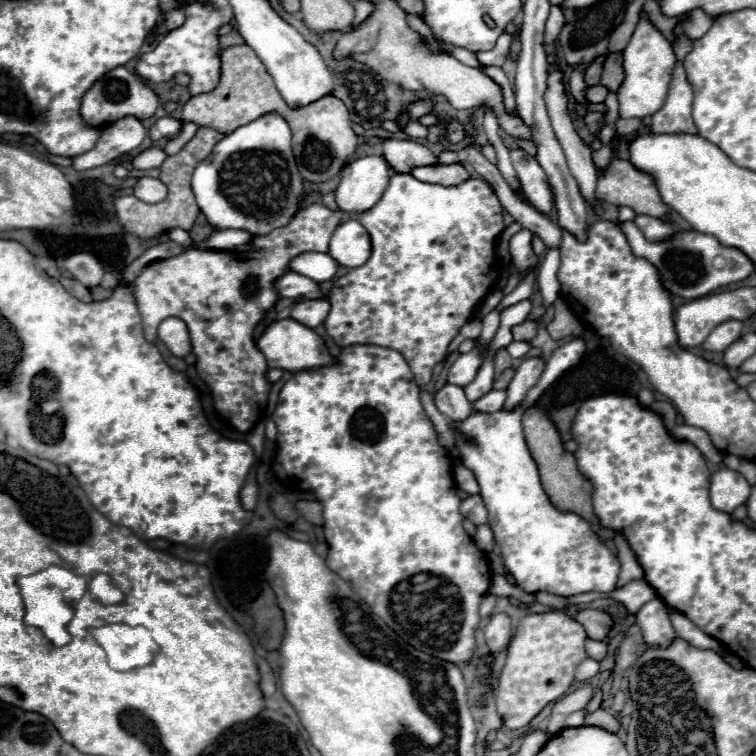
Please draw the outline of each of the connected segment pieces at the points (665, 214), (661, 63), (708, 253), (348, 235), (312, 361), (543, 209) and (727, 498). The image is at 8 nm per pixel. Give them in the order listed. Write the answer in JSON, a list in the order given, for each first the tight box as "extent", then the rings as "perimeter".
[{"extent":[596,157,670,221],"perimeter":[[[614,157],[612,163],[610,163],[610,169],[604,173],[598,173],[598,187],[596,187],[596,197],[600,201],[606,201],[606,203],[612,203],[616,207],[630,207],[634,209],[636,215],[650,215],[650,217],[660,217],[662,221],[670,221],[670,207],[662,201],[658,189],[656,189],[656,183],[652,181],[652,177],[640,169],[636,169],[630,159],[618,159]]]},{"extent":[618,13,676,117],"perimeter":[[[640,13],[640,19],[636,23],[634,35],[628,43],[628,47],[622,53],[622,67],[624,67],[624,81],[618,89],[618,101],[620,101],[620,117],[650,117],[654,115],[666,99],[670,75],[676,63],[676,55],[672,51],[670,41],[664,37],[664,33],[650,21],[648,13]]]},{"extent":[622,221,754,301],"perimeter":[[[632,221],[624,223],[622,231],[632,247],[632,253],[650,261],[658,269],[662,285],[674,297],[682,297],[686,301],[704,297],[716,291],[718,287],[738,283],[754,271],[754,263],[740,249],[724,247],[712,235],[704,235],[698,231],[680,231],[674,233],[668,241],[648,241]]]},{"extent":[328,219,370,267],"perimeter":[[[356,219],[338,225],[330,239],[328,255],[342,267],[364,265],[370,257],[370,237],[366,229]]]},{"extent":[256,319,330,373],"perimeter":[[[282,319],[282,321],[274,321],[266,327],[266,331],[260,335],[260,339],[256,341],[256,347],[264,353],[268,367],[278,367],[290,373],[302,371],[302,369],[312,369],[312,367],[322,367],[330,363],[330,355],[324,349],[322,339],[310,329],[300,325],[298,321],[292,319]]]},{"extent":[510,149,554,217],"perimeter":[[[516,149],[510,151],[512,165],[518,173],[518,179],[522,183],[522,191],[528,197],[528,203],[542,215],[552,217],[554,209],[554,193],[552,187],[548,185],[544,169],[538,165],[534,157],[530,157],[526,151]]]},{"extent":[710,469,750,513],"perimeter":[[[720,469],[710,479],[710,501],[712,507],[724,513],[732,513],[736,507],[744,505],[750,495],[748,481],[730,469]]]}]

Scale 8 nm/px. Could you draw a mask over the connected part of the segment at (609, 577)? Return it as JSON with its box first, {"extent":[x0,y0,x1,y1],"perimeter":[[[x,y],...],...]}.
{"extent":[456,337,620,597],"perimeter":[[[574,337],[554,351],[540,381],[528,391],[522,407],[514,411],[472,413],[458,427],[460,433],[456,445],[460,447],[462,463],[476,475],[480,495],[490,513],[488,525],[500,547],[504,565],[514,575],[518,587],[528,593],[546,591],[562,597],[588,591],[610,593],[614,591],[620,573],[618,557],[592,531],[590,523],[576,517],[576,513],[560,513],[560,509],[548,501],[548,495],[540,485],[536,463],[528,453],[520,423],[524,409],[530,407],[566,369],[576,365],[582,355],[584,341],[582,337]]]}

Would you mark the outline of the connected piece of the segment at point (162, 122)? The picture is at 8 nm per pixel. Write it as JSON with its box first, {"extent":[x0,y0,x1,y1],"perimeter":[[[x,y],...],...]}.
{"extent":[150,117,180,139],"perimeter":[[[162,117],[154,123],[154,127],[150,129],[150,137],[152,139],[162,139],[162,137],[170,137],[174,133],[180,131],[180,121],[174,119],[174,117]]]}

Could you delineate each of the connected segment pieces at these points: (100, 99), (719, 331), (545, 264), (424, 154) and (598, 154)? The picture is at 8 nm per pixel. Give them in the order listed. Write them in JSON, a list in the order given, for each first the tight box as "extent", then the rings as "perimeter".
[{"extent":[82,67,160,129],"perimeter":[[[116,67],[108,71],[102,79],[98,79],[92,85],[92,89],[86,93],[86,99],[82,103],[84,103],[84,113],[82,113],[84,123],[96,129],[104,129],[112,121],[118,121],[120,117],[150,119],[160,107],[158,95],[136,73],[128,71],[126,67]]]},{"extent":[704,321,742,351],"perimeter":[[[726,321],[720,323],[704,341],[704,349],[706,351],[724,351],[730,343],[734,343],[736,339],[740,339],[742,335],[742,321]]]},{"extent":[538,249,560,305],"perimeter":[[[548,249],[542,263],[538,265],[538,287],[544,297],[544,305],[552,305],[560,297],[560,283],[556,281],[556,273],[560,269],[560,251]]]},{"extent":[382,139,436,173],"perimeter":[[[386,139],[382,143],[382,157],[398,173],[408,173],[420,165],[434,165],[436,155],[426,145],[412,139]]]},{"extent":[592,145,612,165],"perimeter":[[[602,145],[602,147],[596,149],[594,155],[592,155],[594,165],[608,165],[610,159],[612,159],[612,149],[610,149],[610,145]]]}]

